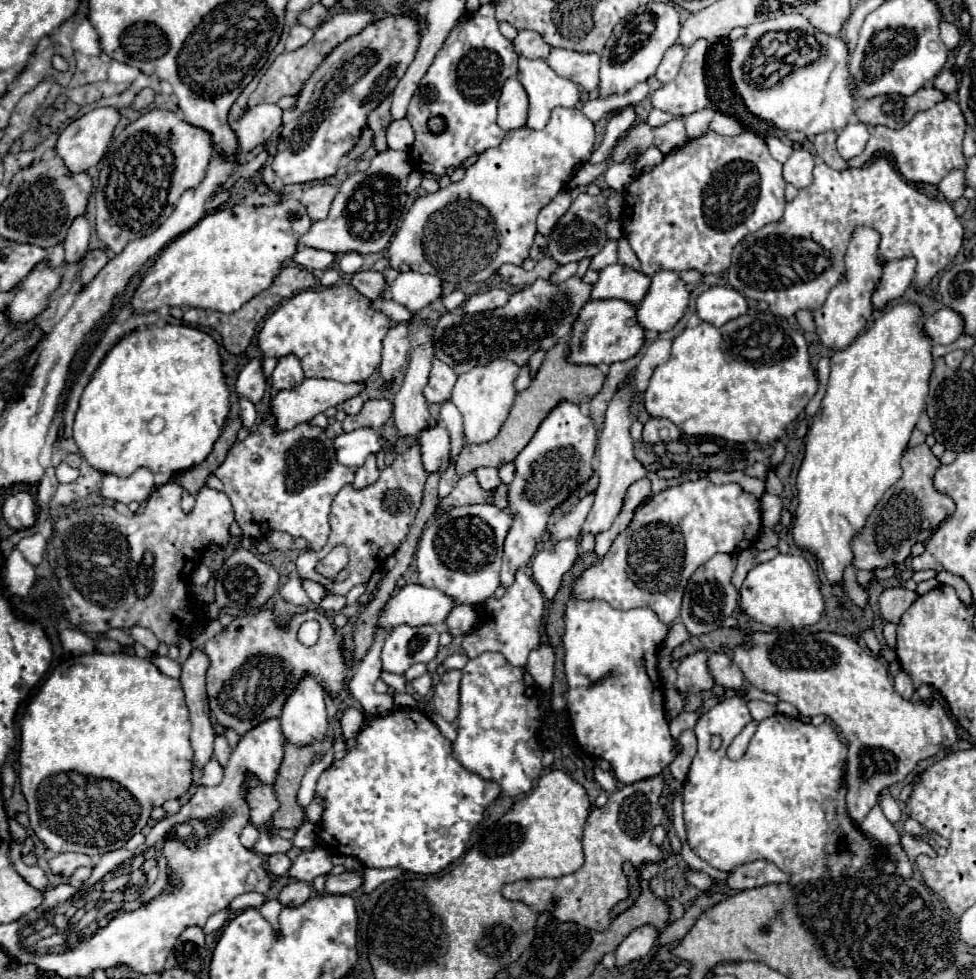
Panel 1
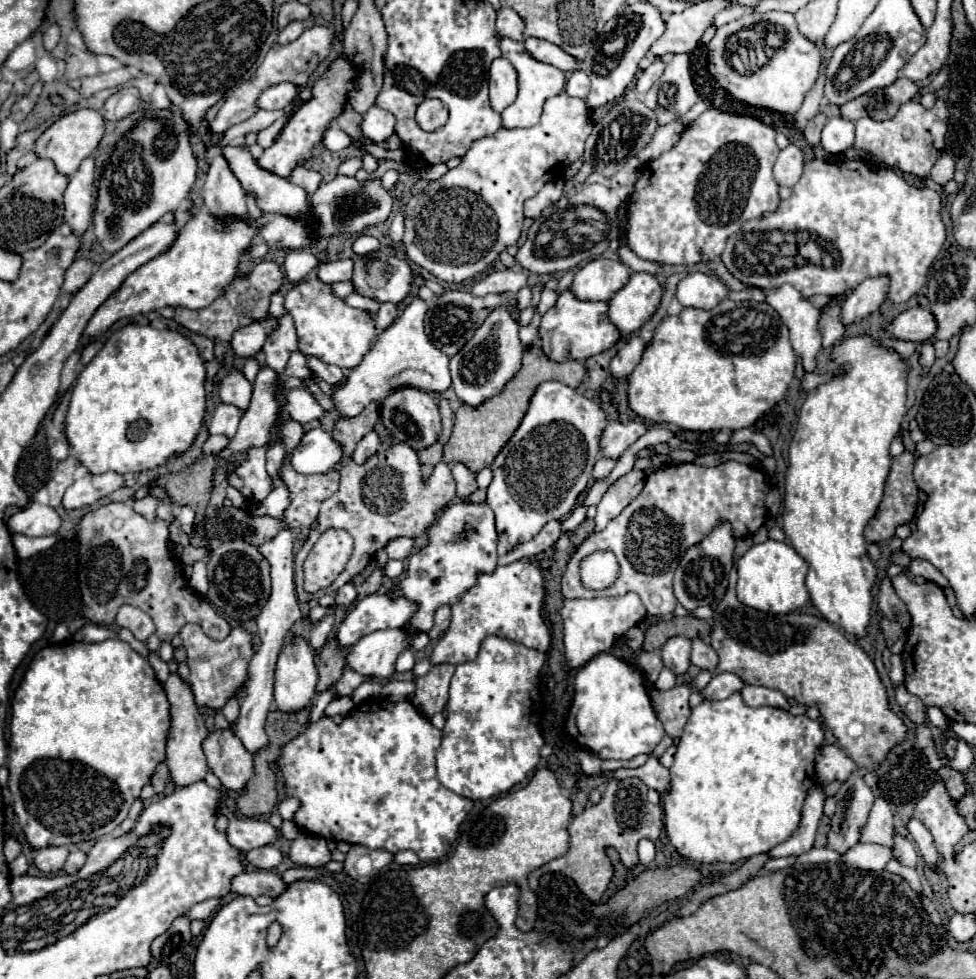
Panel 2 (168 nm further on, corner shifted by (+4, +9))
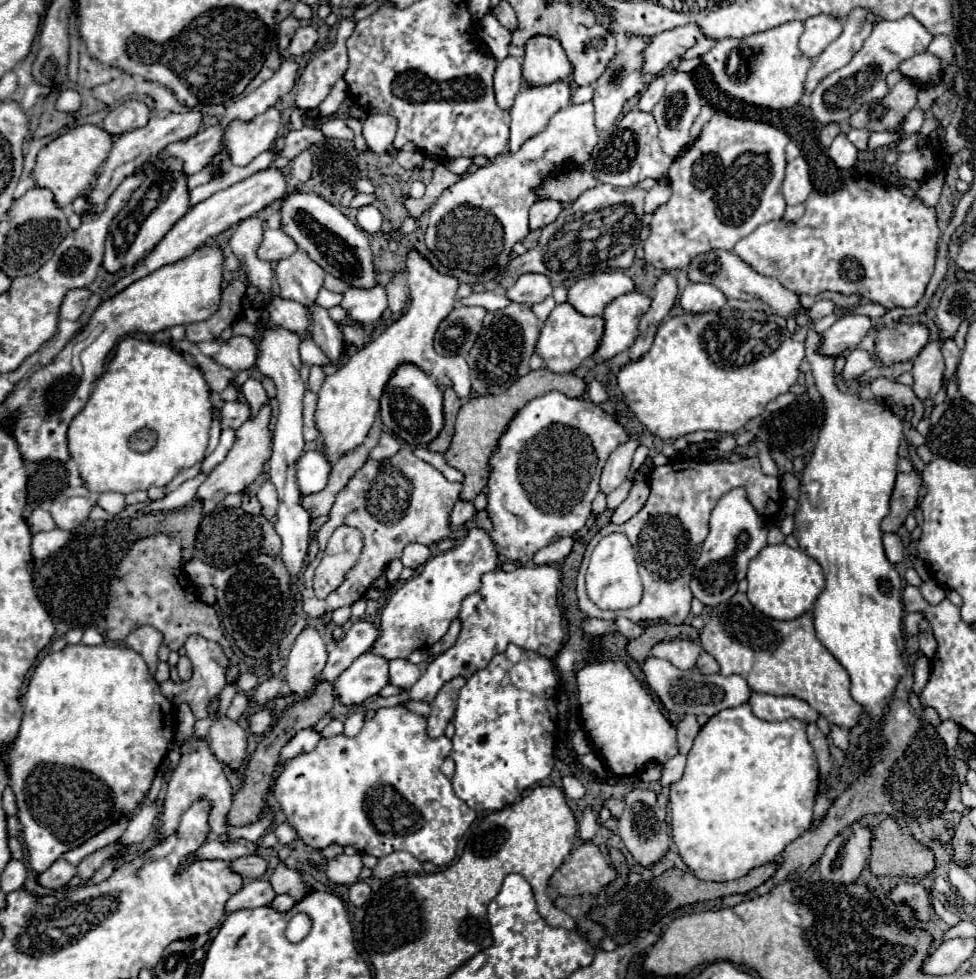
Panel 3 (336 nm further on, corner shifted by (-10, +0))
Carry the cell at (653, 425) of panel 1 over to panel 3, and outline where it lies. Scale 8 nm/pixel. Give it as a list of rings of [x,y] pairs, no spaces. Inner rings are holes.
[[[629,438],[617,450],[611,452],[611,456],[603,468],[603,474],[601,474],[601,490],[605,494],[613,492],[625,480],[625,474],[629,472],[631,464],[633,464],[633,454],[639,446],[641,446],[639,440]]]

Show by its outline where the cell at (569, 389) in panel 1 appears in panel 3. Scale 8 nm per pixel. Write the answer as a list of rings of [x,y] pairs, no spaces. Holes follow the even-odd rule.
[[[539,368],[519,378],[507,392],[499,396],[477,396],[461,406],[457,414],[457,424],[455,424],[455,436],[451,440],[451,446],[445,458],[449,466],[465,474],[463,492],[461,492],[463,500],[473,500],[487,486],[487,476],[491,474],[491,466],[489,466],[491,456],[495,454],[495,448],[499,446],[499,436],[503,436],[503,432],[507,430],[507,424],[515,418],[515,412],[519,412],[519,408],[523,408],[523,404],[527,404],[529,400],[543,396],[551,390],[559,390],[575,398],[575,396],[583,396],[583,392],[587,390],[587,382],[583,378],[577,378],[575,374],[555,374],[549,368]]]

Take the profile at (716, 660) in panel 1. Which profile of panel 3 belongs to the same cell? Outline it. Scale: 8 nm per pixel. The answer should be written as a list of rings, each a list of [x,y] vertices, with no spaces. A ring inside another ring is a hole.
[[[701,652],[699,660],[697,660],[697,668],[699,668],[703,674],[719,674],[719,664],[717,664],[717,660],[715,660],[711,654],[707,654],[707,652]]]

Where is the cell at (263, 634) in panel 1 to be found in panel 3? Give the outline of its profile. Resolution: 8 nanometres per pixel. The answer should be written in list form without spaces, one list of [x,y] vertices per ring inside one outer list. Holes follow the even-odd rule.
[[[191,636],[187,642],[185,642],[185,650],[187,650],[187,656],[193,664],[193,676],[191,680],[187,682],[181,682],[181,684],[175,684],[171,680],[163,682],[161,684],[161,692],[171,700],[171,702],[187,702],[195,714],[195,718],[207,718],[209,712],[209,702],[213,698],[217,698],[221,694],[221,690],[227,686],[227,668],[231,666],[225,650],[217,644],[217,642],[211,642],[203,636]]]

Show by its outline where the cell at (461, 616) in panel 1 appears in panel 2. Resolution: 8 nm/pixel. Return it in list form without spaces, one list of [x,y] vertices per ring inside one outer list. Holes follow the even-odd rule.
[[[449,605],[439,607],[439,609],[437,609],[437,613],[435,613],[435,625],[431,627],[431,631],[429,631],[427,635],[429,635],[433,641],[435,641],[435,639],[439,639],[439,637],[447,631],[449,621],[451,621],[451,607],[449,607]]]

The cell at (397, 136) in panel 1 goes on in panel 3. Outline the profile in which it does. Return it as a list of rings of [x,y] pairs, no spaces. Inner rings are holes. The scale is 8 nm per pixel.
[[[369,114],[363,122],[363,136],[375,154],[385,152],[395,138],[397,120],[387,114]]]

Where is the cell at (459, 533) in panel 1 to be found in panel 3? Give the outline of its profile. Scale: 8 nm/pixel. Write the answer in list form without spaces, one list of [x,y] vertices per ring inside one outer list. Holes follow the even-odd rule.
[[[473,524],[459,546],[451,548],[443,556],[427,560],[419,576],[409,578],[403,586],[393,590],[379,622],[383,634],[375,640],[371,650],[387,660],[395,660],[409,658],[411,652],[433,646],[445,636],[449,624],[459,616],[461,602],[471,596],[471,592],[479,590],[481,576],[485,572],[497,570],[499,566],[501,564],[495,542],[481,526]]]

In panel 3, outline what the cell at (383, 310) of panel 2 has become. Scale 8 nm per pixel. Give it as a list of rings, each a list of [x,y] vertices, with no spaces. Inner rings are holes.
[[[393,274],[391,284],[387,284],[387,296],[389,296],[389,310],[393,314],[399,314],[405,308],[405,302],[407,302],[405,274]]]

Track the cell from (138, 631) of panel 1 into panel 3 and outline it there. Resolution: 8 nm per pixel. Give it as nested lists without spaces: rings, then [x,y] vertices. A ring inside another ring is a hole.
[[[141,624],[127,636],[125,642],[131,650],[139,652],[145,658],[149,670],[155,672],[157,662],[159,662],[157,652],[159,652],[159,646],[163,644],[163,634],[157,628],[151,628],[149,624]]]

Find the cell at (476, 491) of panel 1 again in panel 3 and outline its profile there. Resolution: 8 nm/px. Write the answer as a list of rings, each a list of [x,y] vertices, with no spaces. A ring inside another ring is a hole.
[[[405,448],[381,464],[367,460],[365,466],[341,490],[341,494],[337,494],[327,522],[317,532],[319,554],[313,562],[309,562],[309,566],[303,572],[301,604],[307,616],[315,620],[323,612],[333,612],[339,607],[351,606],[353,602],[363,598],[367,588],[385,570],[385,566],[391,560],[401,558],[401,552],[407,544],[419,542],[431,546],[439,540],[445,540],[451,534],[451,510],[459,500],[461,490],[463,486],[459,482],[449,482],[439,470],[419,460],[411,450]],[[339,526],[353,526],[361,530],[361,534],[365,536],[363,554],[359,556],[357,566],[349,570],[345,582],[325,600],[319,600],[313,594],[313,572],[323,556],[329,536]]]

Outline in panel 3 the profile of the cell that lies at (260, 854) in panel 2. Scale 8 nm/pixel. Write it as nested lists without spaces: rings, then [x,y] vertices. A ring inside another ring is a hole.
[[[243,856],[243,858],[233,860],[231,866],[235,872],[239,872],[245,878],[261,878],[267,872],[269,862],[261,856]]]

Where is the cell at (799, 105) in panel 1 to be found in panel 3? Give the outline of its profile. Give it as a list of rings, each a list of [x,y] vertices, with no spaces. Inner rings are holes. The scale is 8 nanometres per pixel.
[[[787,22],[777,28],[765,30],[751,34],[747,38],[725,38],[719,40],[707,54],[703,54],[703,62],[711,68],[713,78],[721,90],[725,90],[729,96],[755,104],[755,106],[765,106],[773,110],[783,110],[783,108],[793,108],[801,102],[803,98],[803,84],[807,78],[807,72],[813,64],[813,58],[803,56],[799,52],[799,36],[803,34],[803,22]],[[731,48],[753,48],[755,58],[749,64],[749,78],[745,82],[733,82],[727,72],[727,58],[731,54]]]

